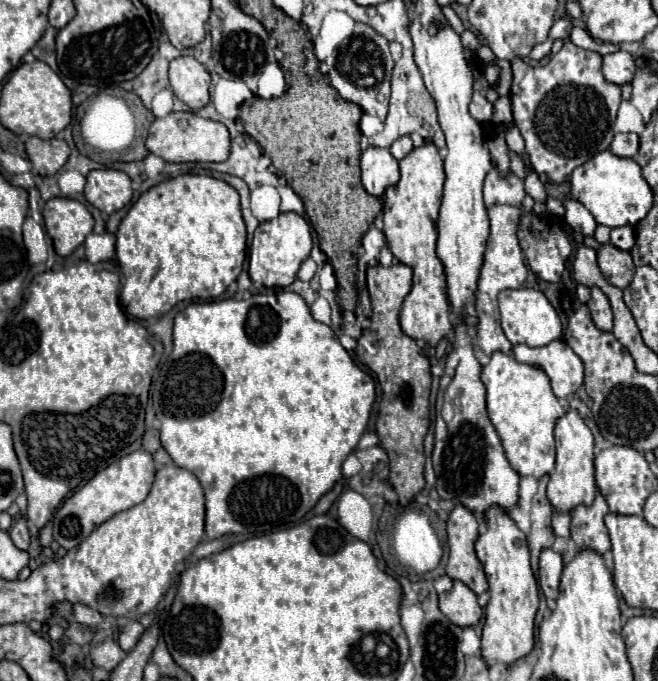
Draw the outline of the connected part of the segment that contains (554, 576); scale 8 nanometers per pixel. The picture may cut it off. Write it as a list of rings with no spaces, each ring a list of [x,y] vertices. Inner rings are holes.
[[[552,548],[542,550],[538,580],[540,580],[540,588],[542,588],[546,598],[556,598],[558,596],[562,568],[564,568],[564,562],[562,562],[562,556],[558,552],[554,552]]]

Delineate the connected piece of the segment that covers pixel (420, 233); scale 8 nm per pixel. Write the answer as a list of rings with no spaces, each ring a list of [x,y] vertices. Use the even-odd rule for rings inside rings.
[[[424,142],[400,160],[400,180],[384,192],[384,236],[394,258],[414,272],[414,286],[406,296],[400,310],[402,330],[414,338],[436,346],[444,336],[452,332],[444,264],[436,256],[436,222],[442,202],[444,166],[438,148],[432,142]]]

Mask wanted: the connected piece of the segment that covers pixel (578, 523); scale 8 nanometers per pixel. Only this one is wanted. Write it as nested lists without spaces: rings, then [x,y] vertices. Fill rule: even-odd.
[[[598,492],[590,506],[576,506],[572,510],[572,538],[582,548],[592,548],[600,554],[610,550],[608,528],[604,526],[604,516],[608,514],[608,504],[604,496]]]

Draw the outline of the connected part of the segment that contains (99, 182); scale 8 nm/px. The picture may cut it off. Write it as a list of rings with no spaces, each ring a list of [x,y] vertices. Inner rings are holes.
[[[102,168],[102,170],[92,170],[88,174],[84,194],[94,208],[106,214],[114,214],[132,200],[134,190],[132,190],[132,180],[126,172]]]

